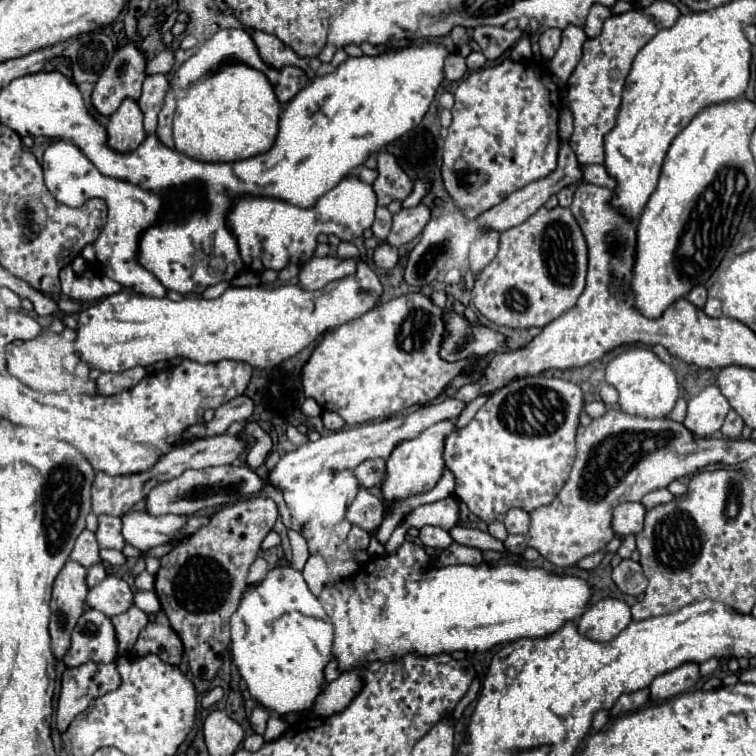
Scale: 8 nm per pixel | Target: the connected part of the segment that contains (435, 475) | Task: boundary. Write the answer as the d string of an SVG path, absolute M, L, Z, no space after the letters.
M442 420L442 422L426 428L424 432L420 432L416 438L400 442L392 450L392 454L386 462L386 466L388 466L386 480L382 482L382 492L384 492L386 500L398 502L406 496L428 492L436 486L436 482L440 480L444 470L444 456L442 456L444 442L452 430L454 430L454 420Z

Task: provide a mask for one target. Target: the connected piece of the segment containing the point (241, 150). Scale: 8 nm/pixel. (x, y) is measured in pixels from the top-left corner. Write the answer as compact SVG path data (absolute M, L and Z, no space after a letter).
M222 64L176 92L176 150L200 162L236 162L268 152L278 134L280 102L264 72L242 64Z

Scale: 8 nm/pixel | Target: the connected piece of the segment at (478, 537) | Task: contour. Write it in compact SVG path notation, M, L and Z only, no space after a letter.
M454 526L450 530L450 534L458 544L464 544L464 546L472 546L472 548L480 548L480 550L504 550L502 542L492 538L488 532L470 530L464 526Z

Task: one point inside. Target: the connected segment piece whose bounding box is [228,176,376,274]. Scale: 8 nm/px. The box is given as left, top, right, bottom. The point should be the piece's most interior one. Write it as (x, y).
(270, 233)

